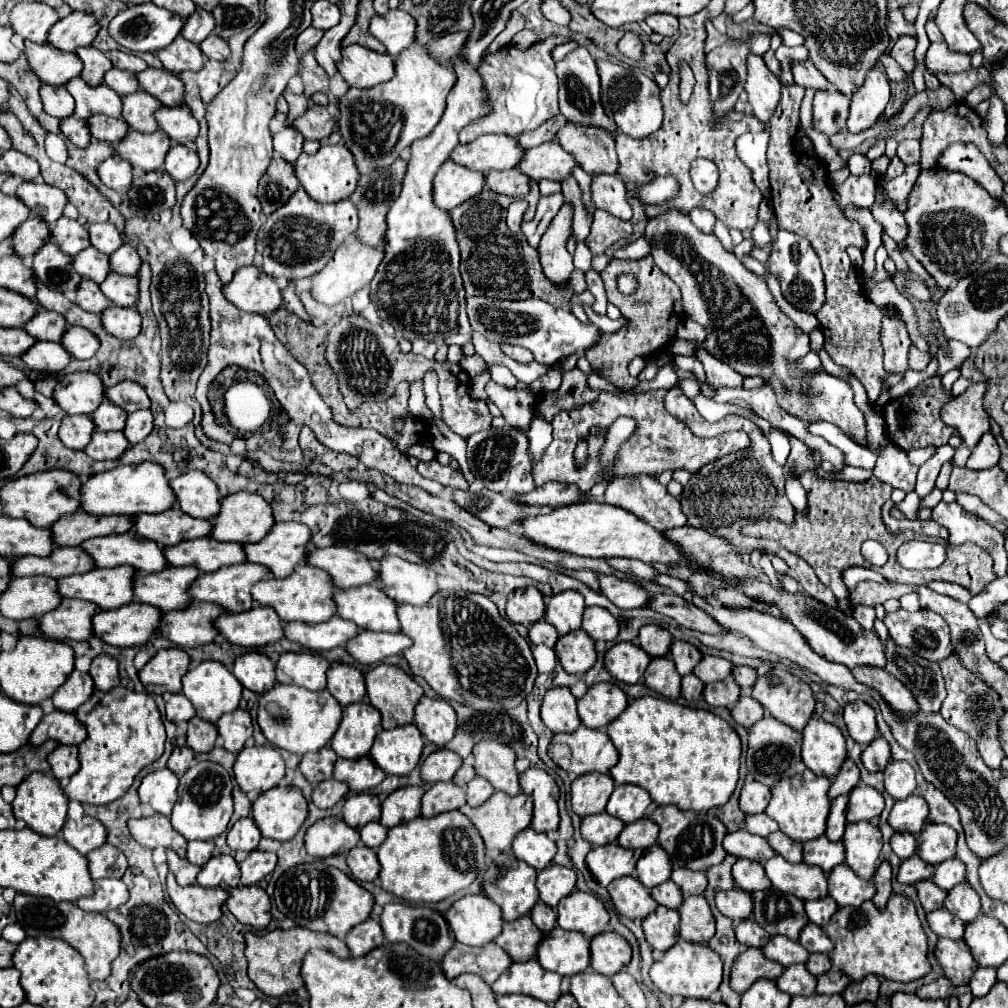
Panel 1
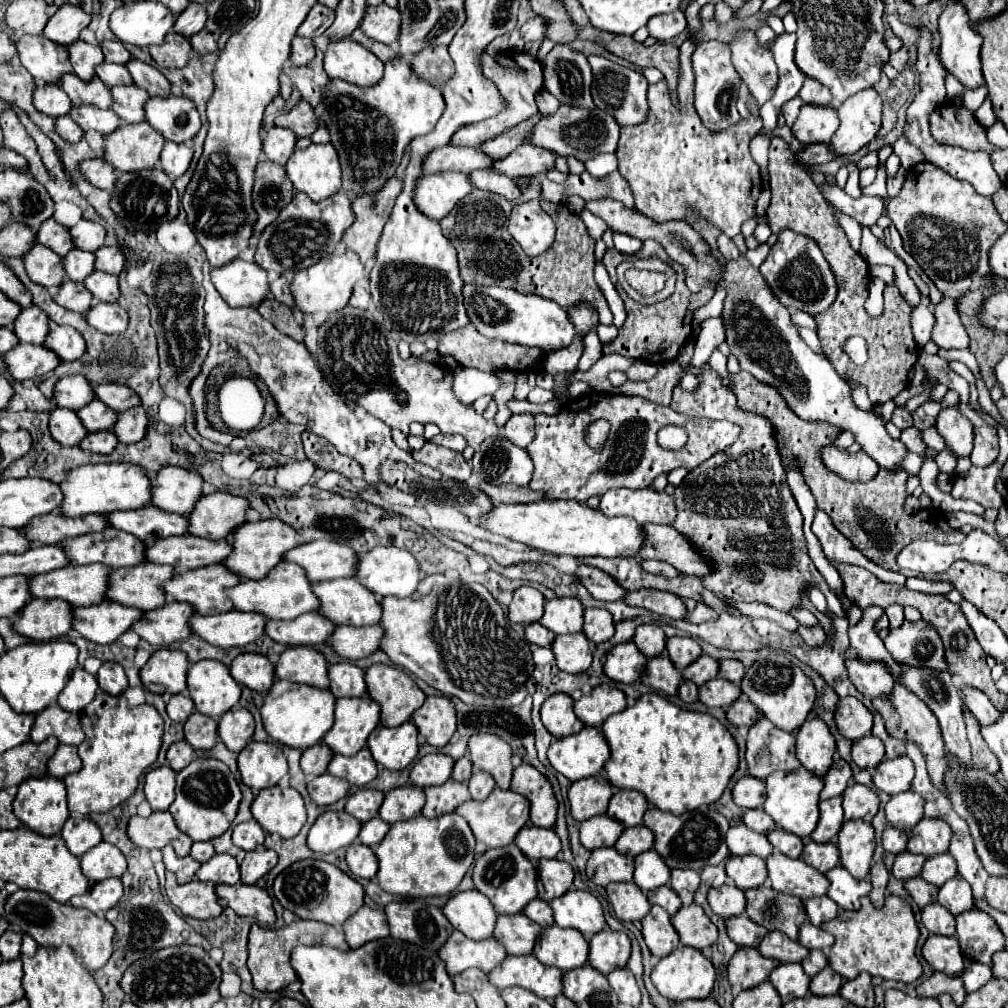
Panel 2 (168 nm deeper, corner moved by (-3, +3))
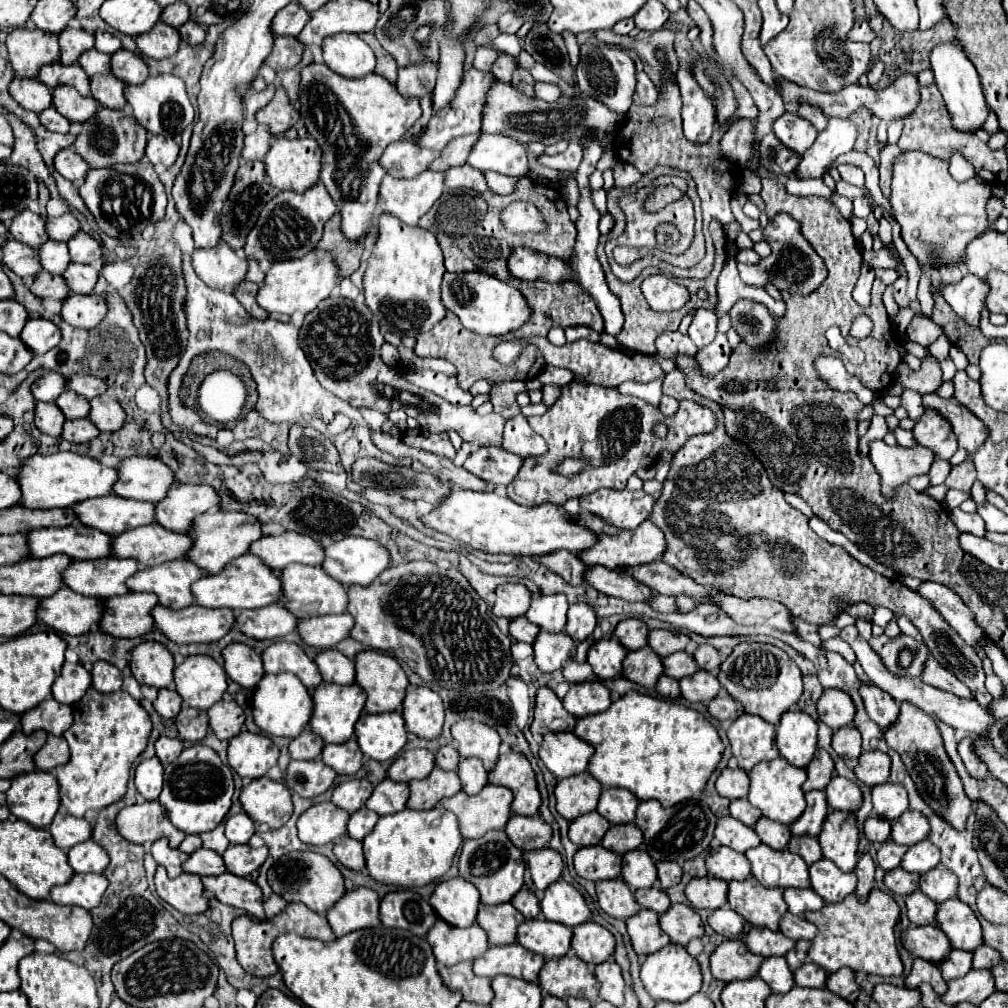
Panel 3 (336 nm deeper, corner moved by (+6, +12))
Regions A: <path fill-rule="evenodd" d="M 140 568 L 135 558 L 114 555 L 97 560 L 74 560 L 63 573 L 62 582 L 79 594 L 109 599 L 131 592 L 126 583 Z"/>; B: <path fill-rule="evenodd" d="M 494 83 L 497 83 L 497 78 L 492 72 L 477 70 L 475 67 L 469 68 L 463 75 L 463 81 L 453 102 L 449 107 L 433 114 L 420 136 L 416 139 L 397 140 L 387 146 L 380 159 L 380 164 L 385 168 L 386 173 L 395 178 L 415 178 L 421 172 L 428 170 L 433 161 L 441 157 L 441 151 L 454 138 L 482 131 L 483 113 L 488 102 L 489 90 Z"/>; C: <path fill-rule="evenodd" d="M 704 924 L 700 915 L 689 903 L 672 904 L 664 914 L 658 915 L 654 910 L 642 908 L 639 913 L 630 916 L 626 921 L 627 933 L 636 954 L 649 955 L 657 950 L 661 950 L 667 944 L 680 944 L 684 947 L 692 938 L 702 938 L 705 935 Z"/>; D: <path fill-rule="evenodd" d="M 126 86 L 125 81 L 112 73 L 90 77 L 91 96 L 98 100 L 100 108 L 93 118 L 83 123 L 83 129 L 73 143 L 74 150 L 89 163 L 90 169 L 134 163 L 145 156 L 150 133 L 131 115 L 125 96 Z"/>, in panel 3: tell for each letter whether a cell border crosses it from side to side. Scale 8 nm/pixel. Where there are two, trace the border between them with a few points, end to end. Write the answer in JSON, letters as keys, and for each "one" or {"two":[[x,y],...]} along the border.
{"A":"one","B":{"two":[[416,139],[420,145],[440,151]]},"C":{"two":[[660,915],[658,924],[666,933],[670,942]]},"D":{"two":[[100,106],[112,109],[128,109]]}}

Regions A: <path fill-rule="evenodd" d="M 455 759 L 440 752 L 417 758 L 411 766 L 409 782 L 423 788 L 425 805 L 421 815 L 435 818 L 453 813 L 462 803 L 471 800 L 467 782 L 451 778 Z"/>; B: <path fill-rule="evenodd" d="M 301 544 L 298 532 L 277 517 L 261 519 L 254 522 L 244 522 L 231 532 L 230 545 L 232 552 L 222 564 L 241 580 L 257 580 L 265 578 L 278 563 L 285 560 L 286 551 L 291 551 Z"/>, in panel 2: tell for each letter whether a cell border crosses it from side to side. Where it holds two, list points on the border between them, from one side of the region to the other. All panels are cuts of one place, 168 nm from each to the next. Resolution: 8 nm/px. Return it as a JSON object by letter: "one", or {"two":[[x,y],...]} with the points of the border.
{"A":{"two":[[450,778],[440,784],[423,788]]},"B":"one"}

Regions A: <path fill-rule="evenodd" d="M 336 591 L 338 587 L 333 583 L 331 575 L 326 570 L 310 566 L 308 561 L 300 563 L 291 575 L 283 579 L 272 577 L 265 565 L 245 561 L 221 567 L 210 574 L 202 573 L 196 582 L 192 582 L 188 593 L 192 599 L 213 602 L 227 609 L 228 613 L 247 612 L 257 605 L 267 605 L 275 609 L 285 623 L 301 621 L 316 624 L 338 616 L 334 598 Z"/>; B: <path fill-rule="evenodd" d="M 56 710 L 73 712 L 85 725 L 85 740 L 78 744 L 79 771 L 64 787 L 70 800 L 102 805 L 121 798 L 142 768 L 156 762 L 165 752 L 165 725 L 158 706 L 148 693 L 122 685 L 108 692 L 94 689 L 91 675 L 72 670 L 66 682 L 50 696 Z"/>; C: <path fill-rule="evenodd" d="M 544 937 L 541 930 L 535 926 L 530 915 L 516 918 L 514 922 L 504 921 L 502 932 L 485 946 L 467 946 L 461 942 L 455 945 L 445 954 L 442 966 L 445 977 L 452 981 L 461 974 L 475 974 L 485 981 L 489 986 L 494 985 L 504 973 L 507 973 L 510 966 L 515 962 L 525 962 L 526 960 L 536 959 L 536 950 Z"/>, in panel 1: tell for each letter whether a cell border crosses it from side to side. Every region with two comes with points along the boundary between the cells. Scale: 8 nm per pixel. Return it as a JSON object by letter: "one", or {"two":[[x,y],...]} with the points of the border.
{"A":{"two":[[270,576],[259,579],[247,590],[254,606]]},"B":{"two":[[94,689],[85,701],[74,713]]},"C":{"two":[[494,943],[505,952],[513,962]]}}

